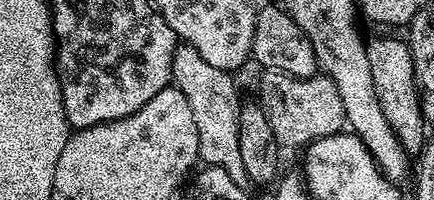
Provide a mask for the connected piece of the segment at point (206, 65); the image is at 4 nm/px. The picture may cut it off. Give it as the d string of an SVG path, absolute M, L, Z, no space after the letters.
M182 42L175 45L175 57L171 67L174 87L189 98L193 109L193 120L197 122L197 142L199 143L199 160L204 165L223 168L233 179L242 181L245 173L239 153L239 109L241 99L235 89L236 77L225 70L217 70L210 62L205 62L193 46Z

